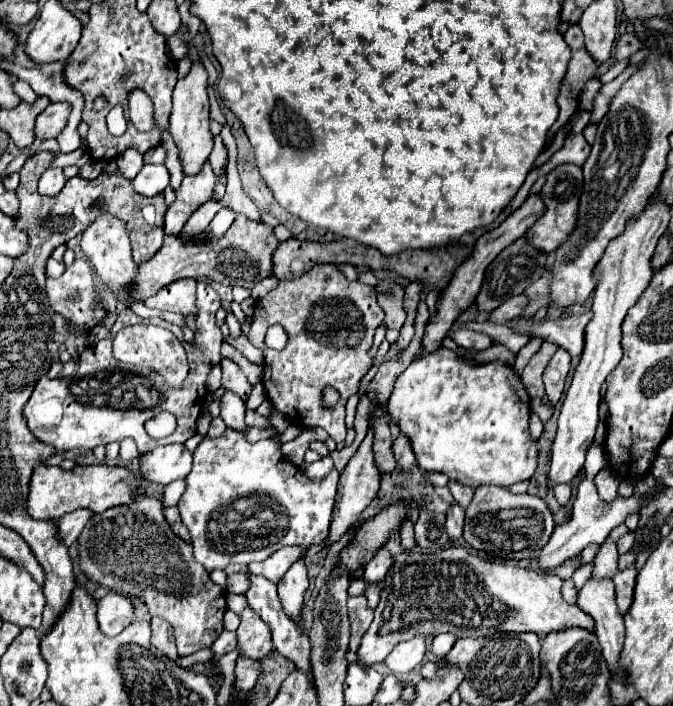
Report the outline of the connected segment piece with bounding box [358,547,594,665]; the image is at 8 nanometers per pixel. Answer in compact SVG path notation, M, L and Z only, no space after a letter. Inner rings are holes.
M448 547L442 551L402 551L394 557L390 571L386 573L384 587L380 591L380 603L374 611L374 621L366 635L362 637L362 645L358 649L360 665L374 665L384 661L386 655L406 639L414 635L436 637L440 633L452 633L458 639L462 637L482 637L486 631L504 631L504 633L522 633L532 631L540 637L560 631L566 627L584 627L594 629L594 619L586 615L578 605L570 605L564 601L560 593L562 579L544 571L522 569L514 562L496 558L481 551L470 551L466 547Z

